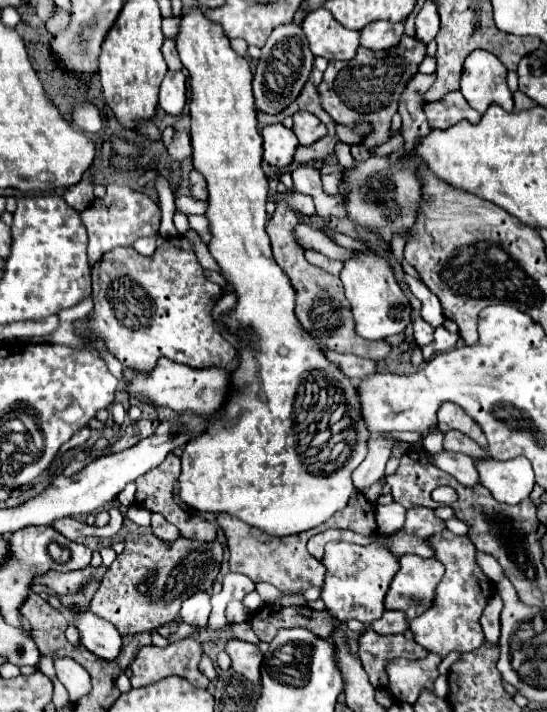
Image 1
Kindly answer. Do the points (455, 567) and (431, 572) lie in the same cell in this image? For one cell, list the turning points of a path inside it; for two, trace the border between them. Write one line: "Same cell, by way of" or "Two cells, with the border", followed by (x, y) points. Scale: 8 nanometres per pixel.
Two cells, with the border (409, 623), (419, 615), (422, 615), (426, 610), (429, 610), (434, 603), (438, 584), (442, 581), (445, 574), (444, 564), (435, 557)

